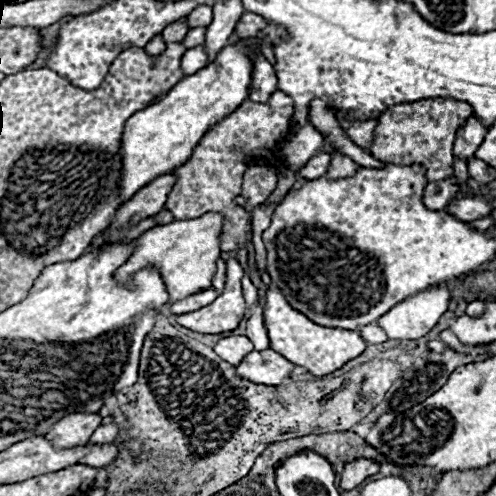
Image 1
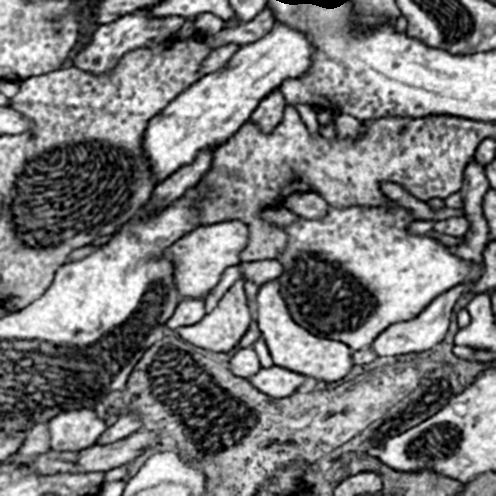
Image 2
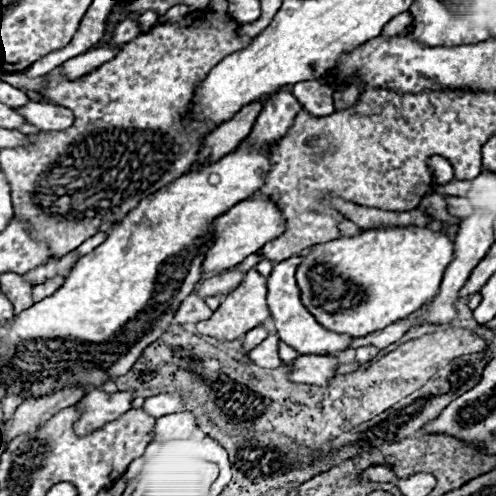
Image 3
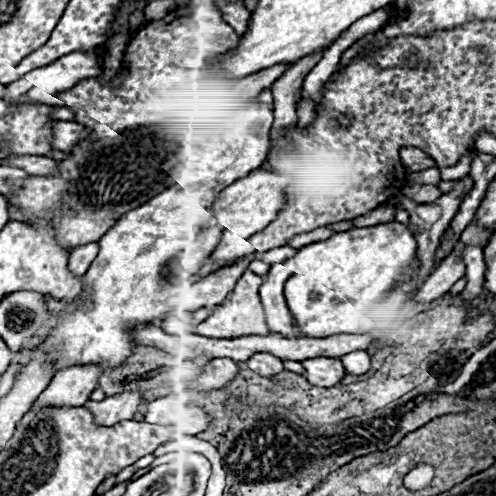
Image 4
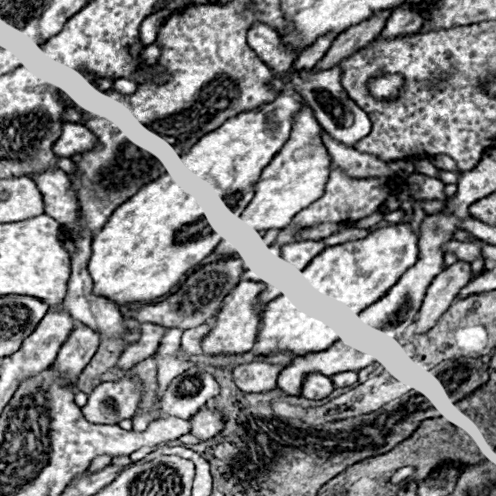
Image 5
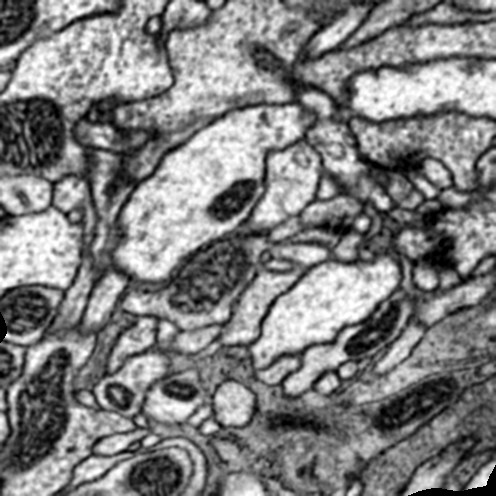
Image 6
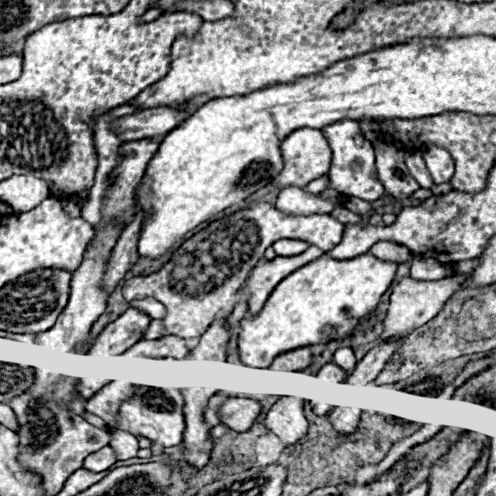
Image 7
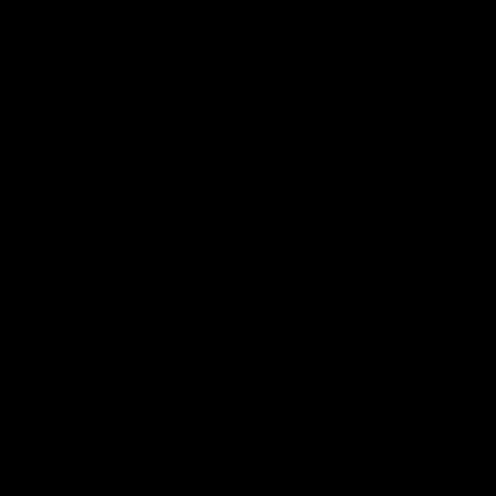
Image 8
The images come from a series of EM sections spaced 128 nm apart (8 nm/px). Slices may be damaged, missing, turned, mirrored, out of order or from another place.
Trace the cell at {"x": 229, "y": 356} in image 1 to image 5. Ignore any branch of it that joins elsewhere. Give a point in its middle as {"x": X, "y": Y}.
{"x": 251, "y": 378}

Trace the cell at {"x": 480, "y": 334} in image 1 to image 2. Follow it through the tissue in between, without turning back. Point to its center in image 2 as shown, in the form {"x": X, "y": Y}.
{"x": 482, "y": 334}

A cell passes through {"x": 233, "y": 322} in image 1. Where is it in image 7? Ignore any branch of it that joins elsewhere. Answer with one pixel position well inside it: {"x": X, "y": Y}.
{"x": 264, "y": 278}

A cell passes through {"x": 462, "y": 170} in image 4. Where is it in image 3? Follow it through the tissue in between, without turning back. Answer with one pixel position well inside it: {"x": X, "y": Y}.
{"x": 491, "y": 163}

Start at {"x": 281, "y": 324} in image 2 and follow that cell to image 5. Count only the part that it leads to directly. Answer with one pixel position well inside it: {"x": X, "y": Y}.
{"x": 295, "y": 257}

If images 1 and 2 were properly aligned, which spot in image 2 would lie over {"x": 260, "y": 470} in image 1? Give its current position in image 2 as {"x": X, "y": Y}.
{"x": 256, "y": 482}

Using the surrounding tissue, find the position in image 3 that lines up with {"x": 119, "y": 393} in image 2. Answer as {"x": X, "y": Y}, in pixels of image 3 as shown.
{"x": 134, "y": 382}

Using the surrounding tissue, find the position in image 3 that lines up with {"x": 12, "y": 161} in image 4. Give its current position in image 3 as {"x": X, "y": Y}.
{"x": 22, "y": 147}

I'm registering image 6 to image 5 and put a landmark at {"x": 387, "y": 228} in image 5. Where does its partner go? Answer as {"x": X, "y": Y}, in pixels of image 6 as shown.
{"x": 377, "y": 240}

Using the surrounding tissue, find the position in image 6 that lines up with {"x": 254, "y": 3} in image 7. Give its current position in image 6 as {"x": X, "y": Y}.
{"x": 251, "y": 16}

